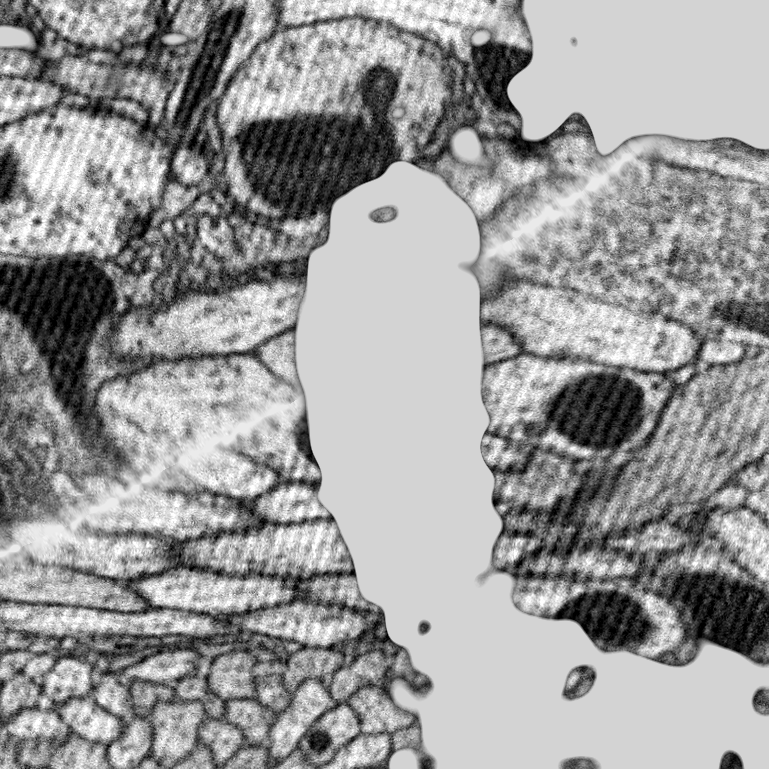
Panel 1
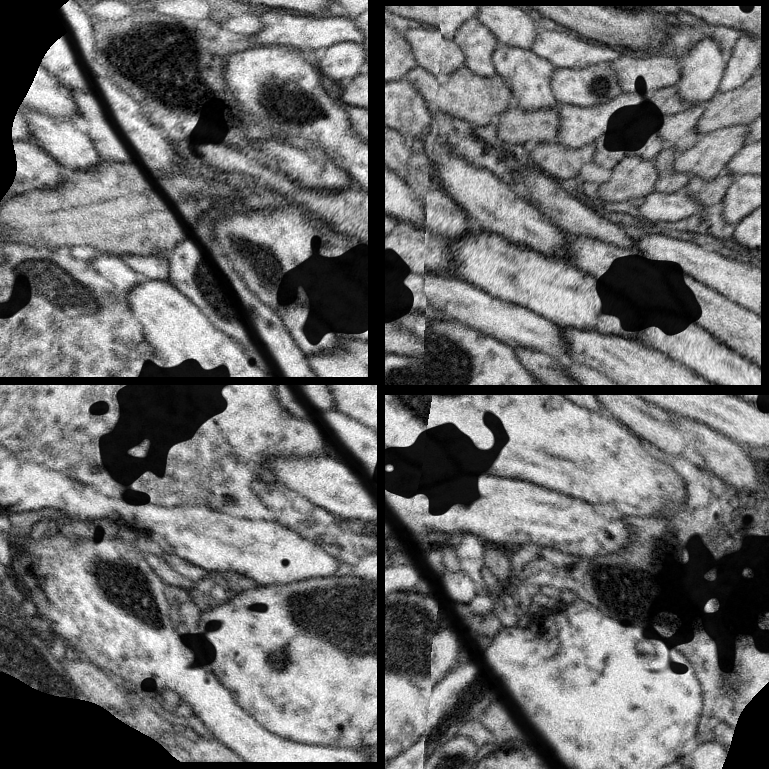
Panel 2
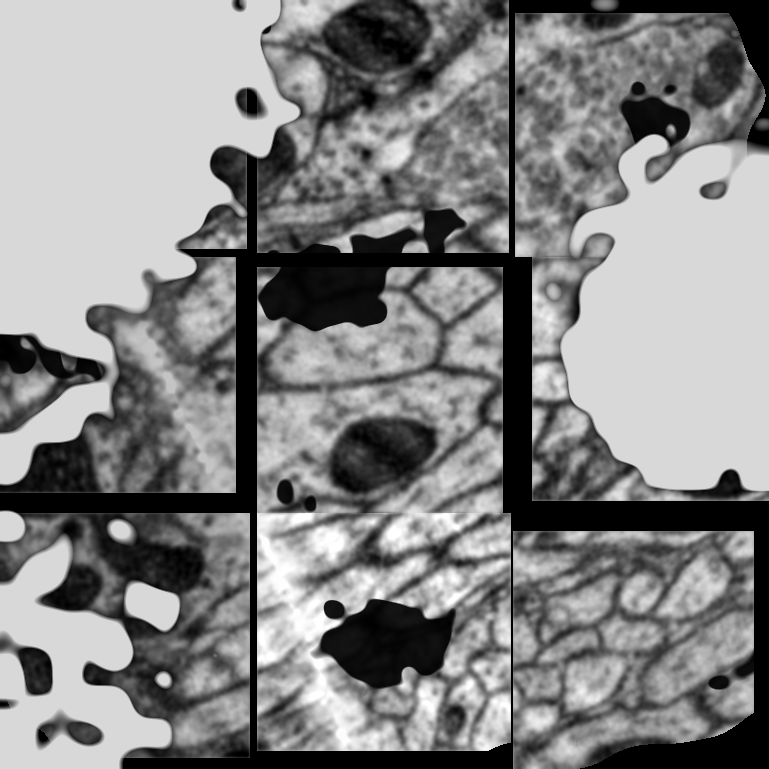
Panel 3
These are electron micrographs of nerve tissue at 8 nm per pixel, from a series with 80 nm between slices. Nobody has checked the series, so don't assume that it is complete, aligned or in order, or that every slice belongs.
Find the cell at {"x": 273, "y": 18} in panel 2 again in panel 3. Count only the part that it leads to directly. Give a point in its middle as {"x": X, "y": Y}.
{"x": 702, "y": 584}

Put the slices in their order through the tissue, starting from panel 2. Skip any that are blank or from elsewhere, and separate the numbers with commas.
2, 1, 3

